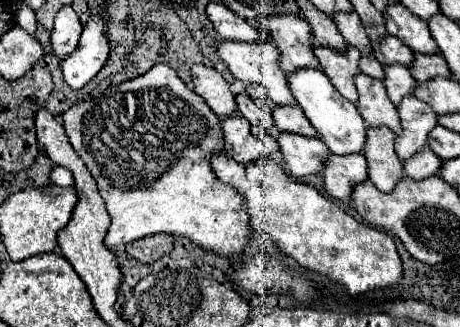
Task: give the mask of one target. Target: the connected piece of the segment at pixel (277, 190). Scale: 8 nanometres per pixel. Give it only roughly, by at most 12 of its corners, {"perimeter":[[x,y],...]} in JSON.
{"perimeter":[[270,157],[212,169],[254,231],[350,295],[400,281],[390,235]]}

